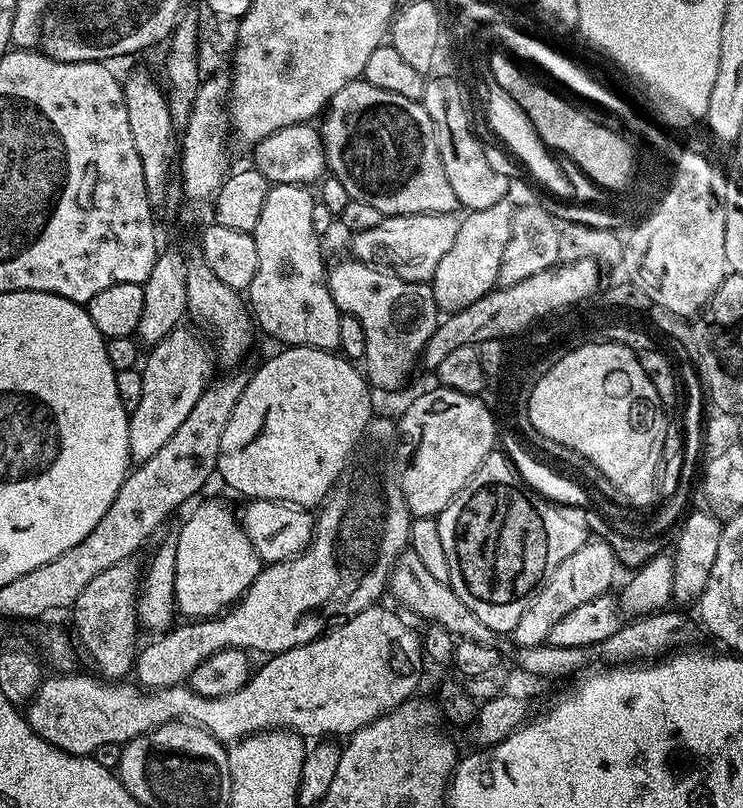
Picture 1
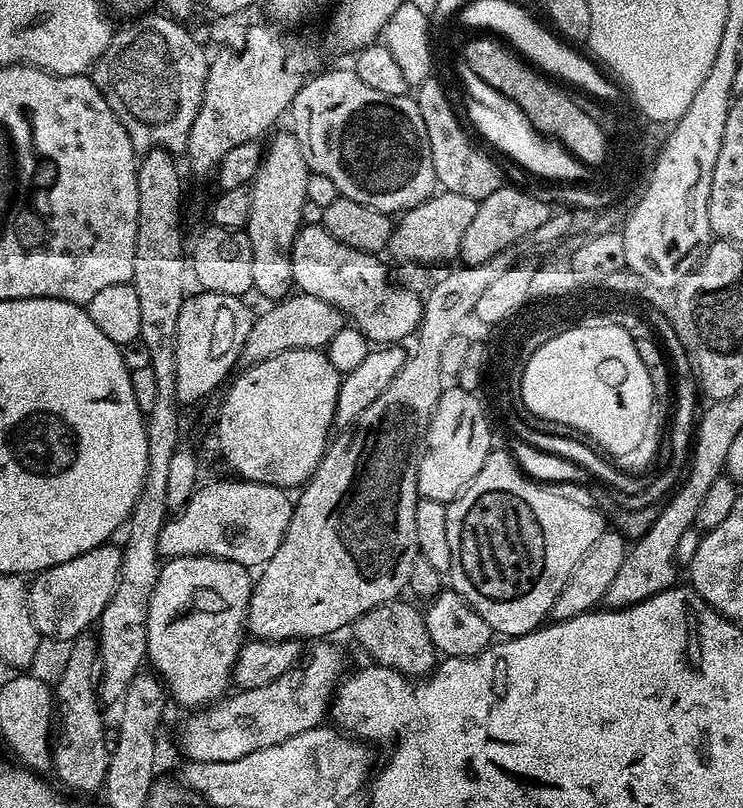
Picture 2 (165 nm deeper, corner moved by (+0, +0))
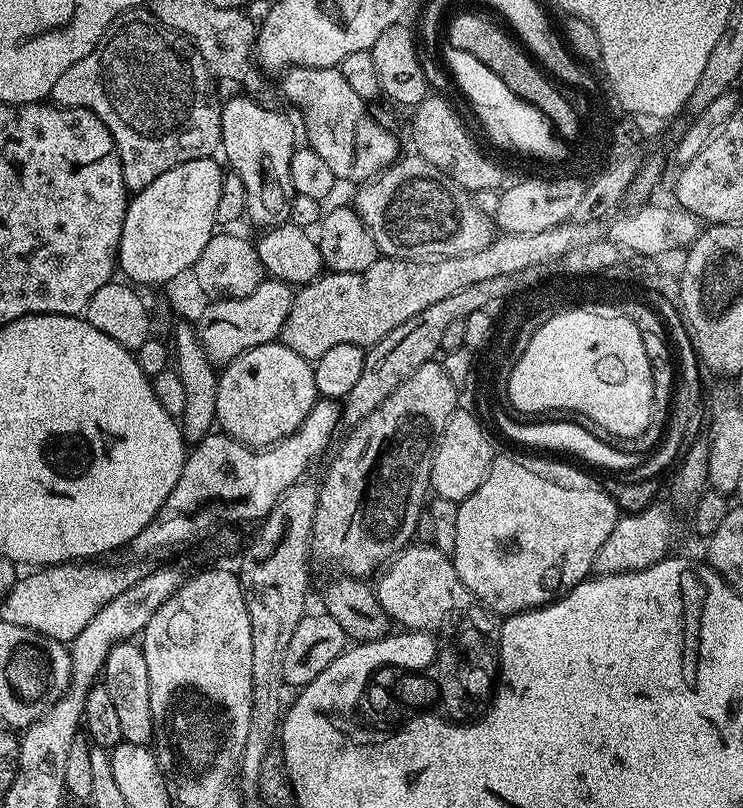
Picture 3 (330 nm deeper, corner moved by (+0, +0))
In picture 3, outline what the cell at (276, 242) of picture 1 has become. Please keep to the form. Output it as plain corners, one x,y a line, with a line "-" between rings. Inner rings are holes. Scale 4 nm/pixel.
239,94
233,100
223,101
220,109
223,159
229,160
231,171
242,178
246,186
247,219
252,219
260,230
276,228
289,223
292,205
292,183
290,182
290,158
298,147
296,132
292,124
272,106
257,104
247,95

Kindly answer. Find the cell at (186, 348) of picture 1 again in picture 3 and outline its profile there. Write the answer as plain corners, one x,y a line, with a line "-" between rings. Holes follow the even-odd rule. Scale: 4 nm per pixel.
265,278
260,281
254,294
237,300
213,299
200,320
194,324
198,338
213,364
217,366
229,364
254,346
273,343
286,322
286,314
290,314
293,295
293,289
284,281

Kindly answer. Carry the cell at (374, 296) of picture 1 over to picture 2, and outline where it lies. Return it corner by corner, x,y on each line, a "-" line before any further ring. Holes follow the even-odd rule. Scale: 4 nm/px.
306,224
294,238
292,247
292,282
303,295
322,298
330,306
334,306
345,317
352,316
351,323
359,328
373,345
396,346
408,335
415,333
420,326
420,319
424,313
423,299
415,296
408,288
395,288
388,281
388,268
380,261
379,255
362,250
354,250
333,238
324,227
318,224

